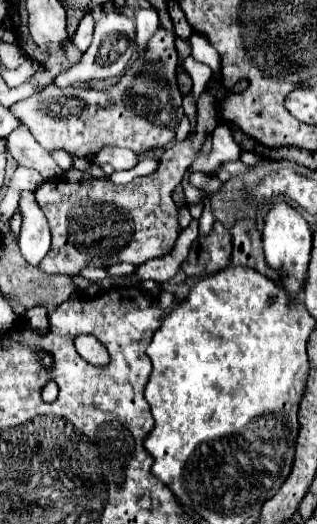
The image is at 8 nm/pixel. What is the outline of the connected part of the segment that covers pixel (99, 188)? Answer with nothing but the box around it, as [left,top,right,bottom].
[36,91,216,275]

